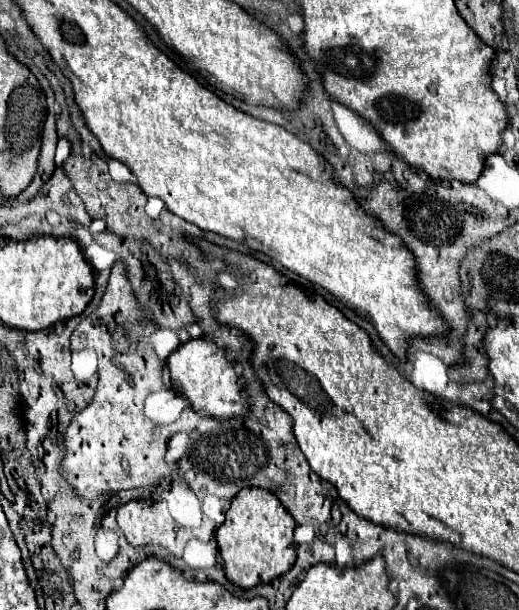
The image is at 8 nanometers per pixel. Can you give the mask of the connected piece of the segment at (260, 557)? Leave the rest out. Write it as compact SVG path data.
M262 488L240 490L226 510L226 522L216 530L226 578L234 586L248 590L260 584L270 584L274 578L286 574L296 560L296 548L292 542L294 528L294 518L284 510L274 494Z

